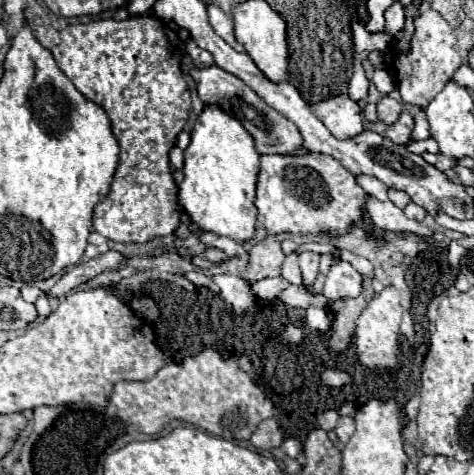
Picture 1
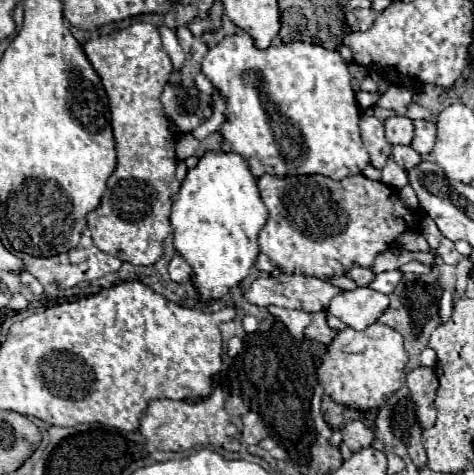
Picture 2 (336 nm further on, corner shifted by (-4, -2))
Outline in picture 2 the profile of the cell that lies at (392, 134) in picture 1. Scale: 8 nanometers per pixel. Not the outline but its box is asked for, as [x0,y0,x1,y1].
[412,121,436,155]

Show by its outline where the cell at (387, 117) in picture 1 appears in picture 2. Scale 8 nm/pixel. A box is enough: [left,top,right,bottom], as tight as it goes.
[386,115,414,145]

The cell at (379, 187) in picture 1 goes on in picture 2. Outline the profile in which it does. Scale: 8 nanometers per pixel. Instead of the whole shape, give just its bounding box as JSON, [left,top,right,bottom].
[360,115,392,169]

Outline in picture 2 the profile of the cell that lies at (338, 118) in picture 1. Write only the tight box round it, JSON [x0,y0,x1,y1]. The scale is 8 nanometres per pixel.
[202,31,370,179]

